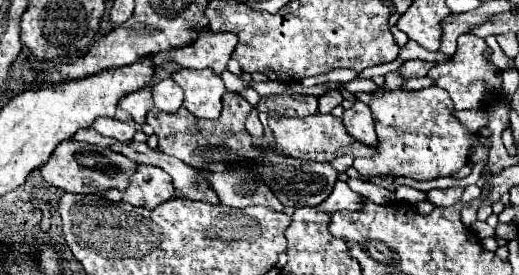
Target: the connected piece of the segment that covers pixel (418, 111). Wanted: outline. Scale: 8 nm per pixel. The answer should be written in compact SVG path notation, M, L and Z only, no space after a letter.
M389 72L385 76L385 92L383 94L373 94L375 98L371 100L369 108L375 118L375 130L377 130L377 148L379 154L373 158L355 158L353 168L361 176L409 176L413 180L425 182L425 180L435 180L441 176L453 176L459 172L467 162L469 162L469 146L475 138L467 128L463 128L455 118L453 118L453 102L449 94L441 88L423 88L417 92L407 92L401 90L403 78L397 72Z

